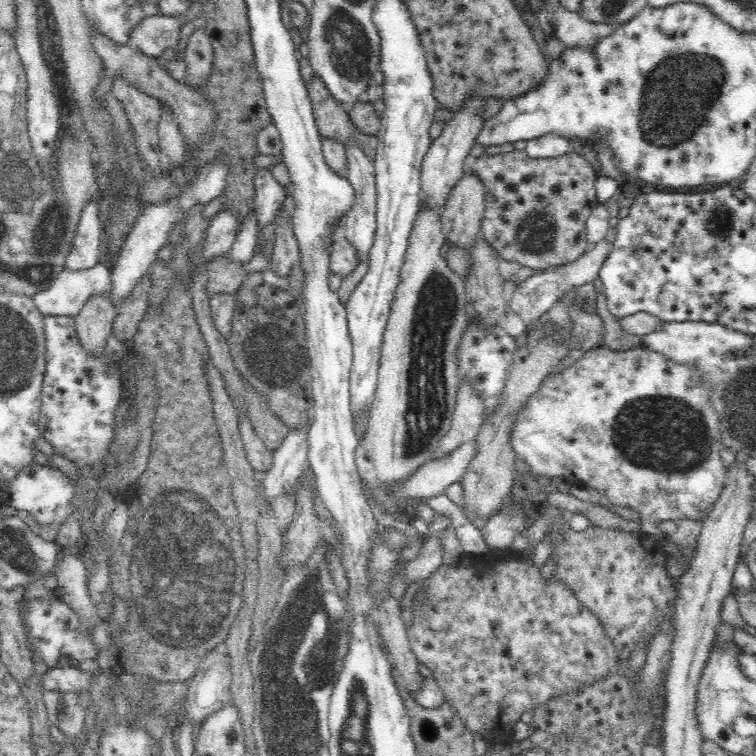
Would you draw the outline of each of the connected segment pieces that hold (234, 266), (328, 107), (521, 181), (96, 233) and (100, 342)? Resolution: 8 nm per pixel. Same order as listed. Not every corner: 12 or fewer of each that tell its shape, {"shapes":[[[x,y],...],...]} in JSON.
{"shapes":[[[226,254],[207,264],[206,291],[236,294],[248,276]],[[313,75],[307,85],[322,139],[350,141],[374,160],[377,135],[358,131],[346,107]],[[576,151],[483,153],[481,222],[502,261],[588,250],[599,172]],[[100,196],[81,212],[64,270],[103,262]],[[94,294],[74,318],[80,344],[104,352],[118,307]]]}

